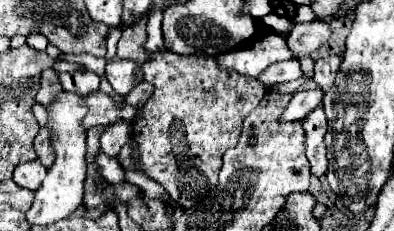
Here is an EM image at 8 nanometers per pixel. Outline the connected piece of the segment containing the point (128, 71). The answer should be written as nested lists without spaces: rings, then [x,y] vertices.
[[[112,27],[108,35],[108,55],[106,55],[106,79],[120,93],[126,95],[136,83],[132,83],[132,73],[136,65],[132,61],[122,61],[116,57],[116,43],[120,39],[120,27]]]

